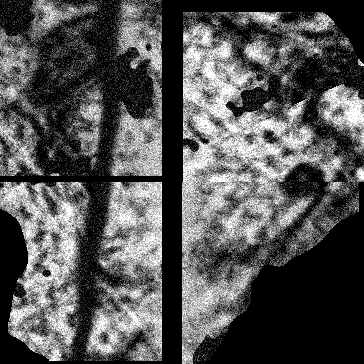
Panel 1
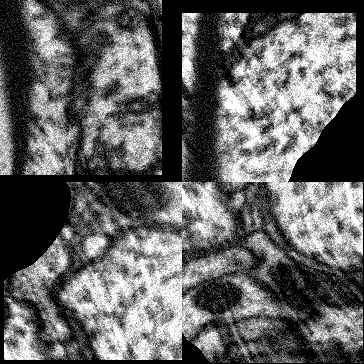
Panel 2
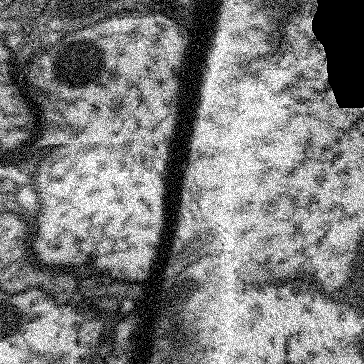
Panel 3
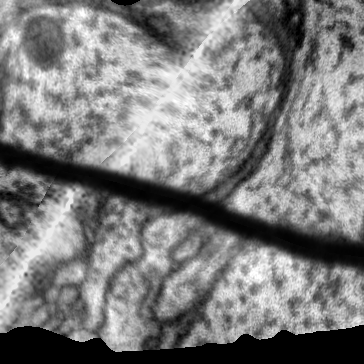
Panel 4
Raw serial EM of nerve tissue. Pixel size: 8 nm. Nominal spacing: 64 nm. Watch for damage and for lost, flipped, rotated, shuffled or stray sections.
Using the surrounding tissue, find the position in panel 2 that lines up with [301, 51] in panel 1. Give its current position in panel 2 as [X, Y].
[92, 214]

